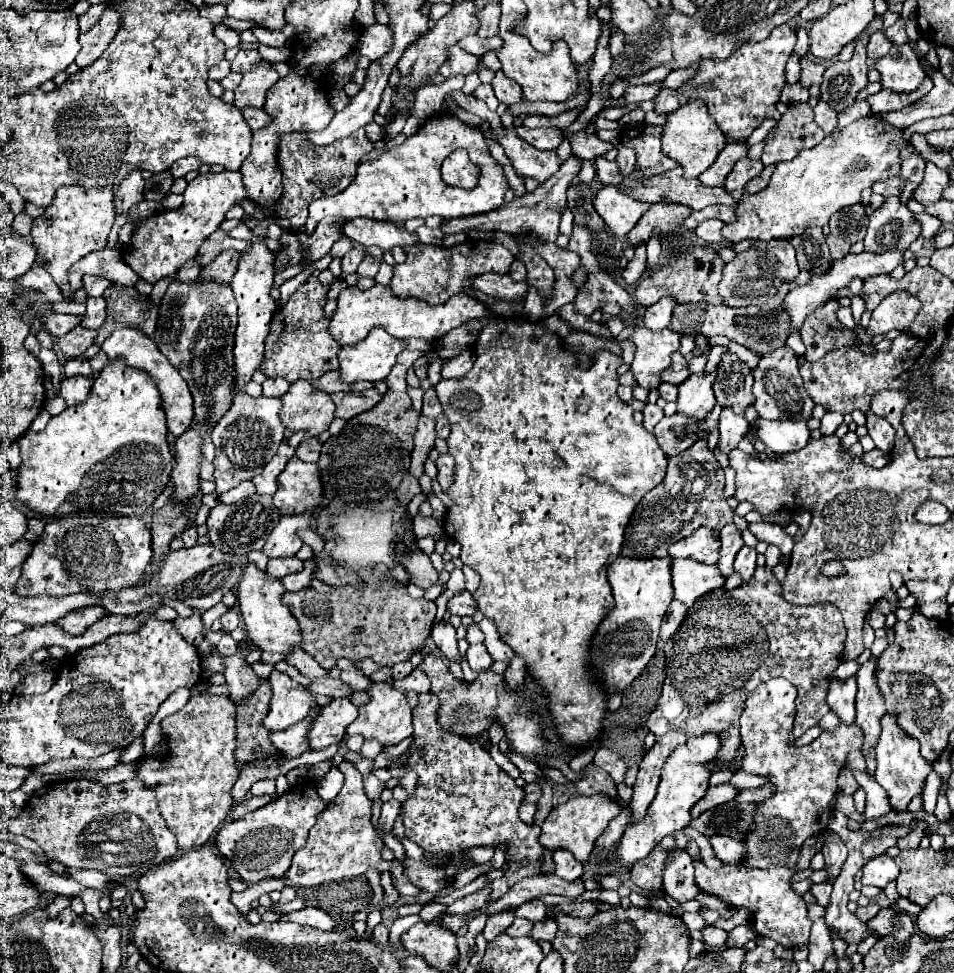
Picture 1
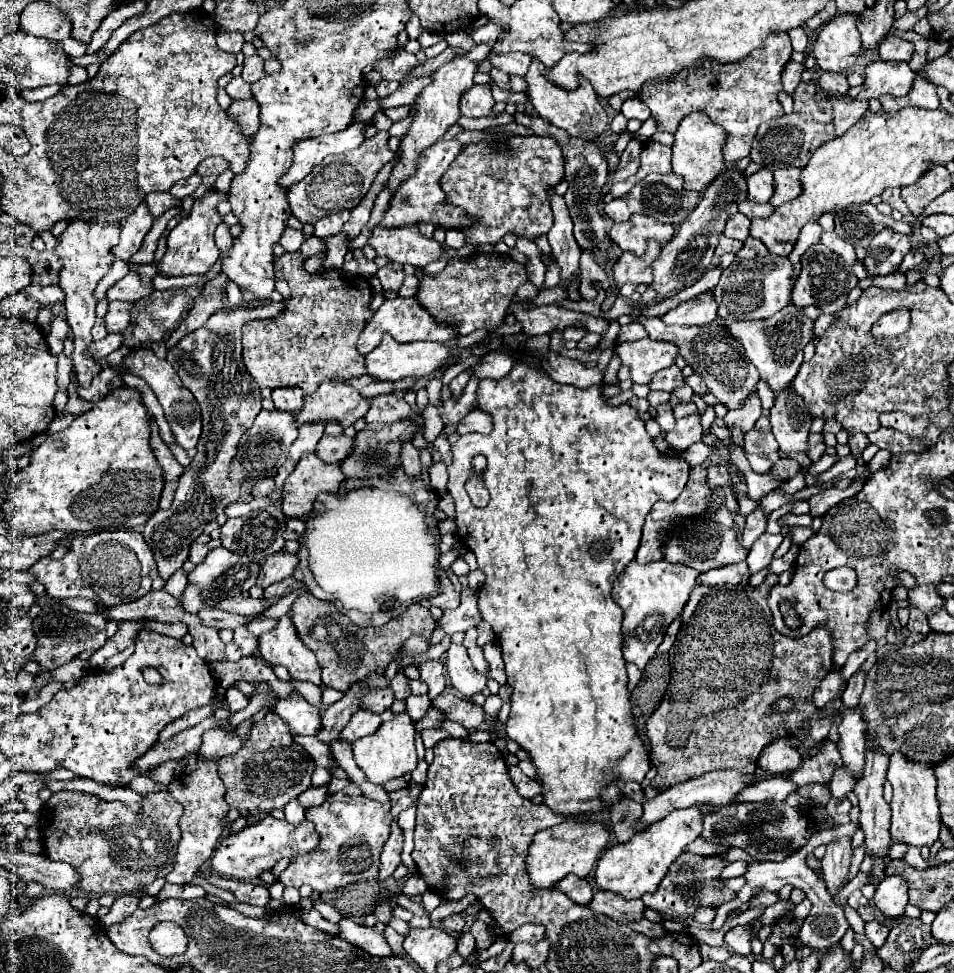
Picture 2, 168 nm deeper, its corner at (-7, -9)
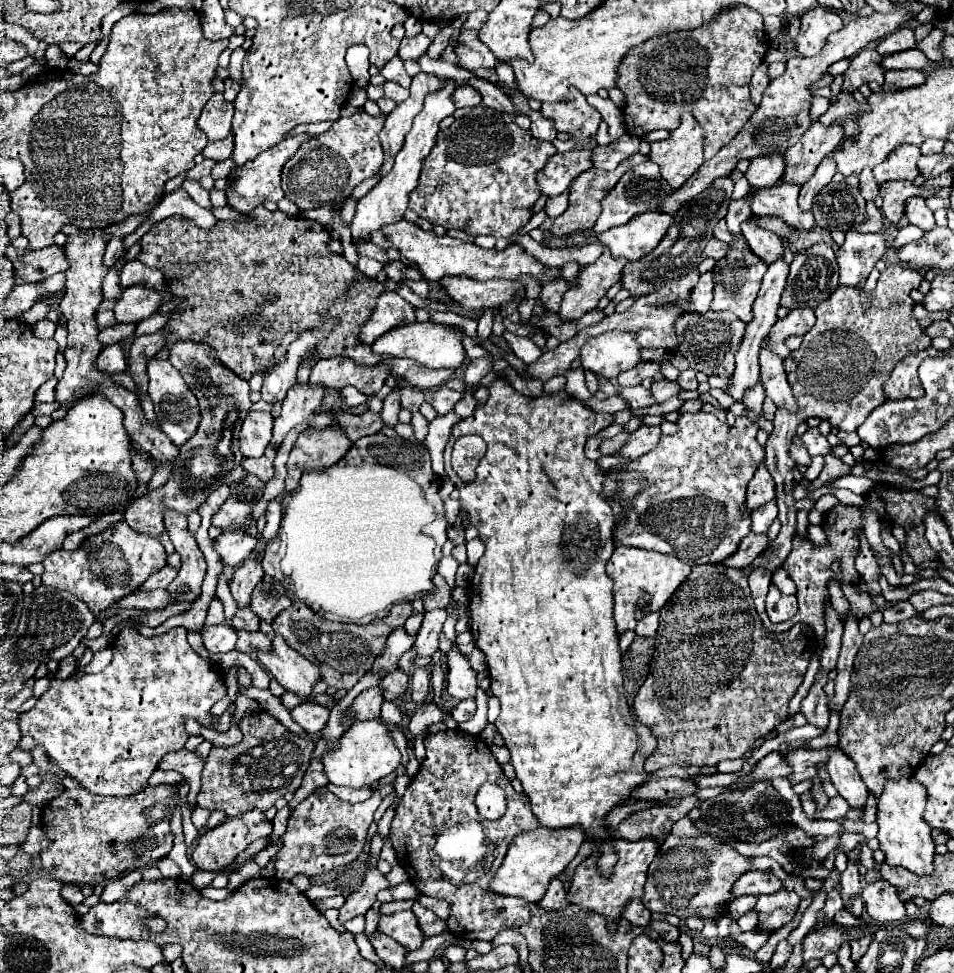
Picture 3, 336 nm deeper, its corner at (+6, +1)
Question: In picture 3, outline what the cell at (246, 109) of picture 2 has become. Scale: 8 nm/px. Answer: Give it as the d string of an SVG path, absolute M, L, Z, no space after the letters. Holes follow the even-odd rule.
M215 93L201 117L197 119L197 127L207 135L209 141L225 139L231 133L231 119L233 119L233 103L227 103L221 93Z

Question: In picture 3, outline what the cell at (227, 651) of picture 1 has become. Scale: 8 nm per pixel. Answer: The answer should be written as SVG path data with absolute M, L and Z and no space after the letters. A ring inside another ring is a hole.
M211 625L211 627L203 629L201 639L209 653L227 653L227 651L235 649L237 633L235 633L235 629L229 629L225 625Z

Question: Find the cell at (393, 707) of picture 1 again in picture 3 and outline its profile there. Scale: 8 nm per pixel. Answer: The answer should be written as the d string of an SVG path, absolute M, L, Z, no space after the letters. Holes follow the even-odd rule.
M377 719L357 721L349 731L343 733L341 747L337 751L323 755L327 779L333 785L345 785L345 787L353 787L353 789L367 787L373 781L379 781L381 777L389 775L391 771L395 771L399 767L399 761L401 761L401 753L393 745L389 729Z

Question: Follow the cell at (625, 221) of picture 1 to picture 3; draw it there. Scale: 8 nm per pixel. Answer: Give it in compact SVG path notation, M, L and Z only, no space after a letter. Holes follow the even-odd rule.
M647 211L631 219L621 227L613 227L599 235L599 241L611 251L611 255L637 261L649 255L665 237L673 223L673 215L659 215L659 211Z

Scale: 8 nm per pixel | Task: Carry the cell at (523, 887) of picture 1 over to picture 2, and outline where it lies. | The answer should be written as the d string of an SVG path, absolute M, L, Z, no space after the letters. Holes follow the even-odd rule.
M596 891L594 899L588 903L588 907L594 913L604 913L620 923L644 917L642 915L644 903L640 899L624 899L616 893L608 893L608 891Z

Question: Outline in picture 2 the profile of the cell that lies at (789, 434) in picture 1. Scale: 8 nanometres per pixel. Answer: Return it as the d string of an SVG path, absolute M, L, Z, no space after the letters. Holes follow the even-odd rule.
M810 433L808 435L808 451L806 455L810 457L810 461L818 461L822 457L822 453L826 451L826 445L822 441L822 433Z

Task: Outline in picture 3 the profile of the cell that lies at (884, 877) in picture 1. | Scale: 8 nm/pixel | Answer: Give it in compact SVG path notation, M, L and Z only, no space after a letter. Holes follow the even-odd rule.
M887 881L865 885L861 891L861 899L865 901L865 911L873 919L873 923L889 925L907 917L905 903L901 903L895 887Z

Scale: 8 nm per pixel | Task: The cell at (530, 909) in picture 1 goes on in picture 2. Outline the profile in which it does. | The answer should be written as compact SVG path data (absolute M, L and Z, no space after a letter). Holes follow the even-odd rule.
M528 923L528 925L522 925L520 929L512 931L508 939L514 941L514 943L518 943L518 941L536 943L536 941L540 941L542 937L544 937L544 927L542 927L542 925L532 925L532 923Z

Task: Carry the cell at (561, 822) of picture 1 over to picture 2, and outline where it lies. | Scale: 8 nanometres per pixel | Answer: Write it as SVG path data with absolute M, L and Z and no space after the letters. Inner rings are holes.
M568 817L560 825L536 833L526 857L532 883L536 883L538 887L554 887L562 877L570 873L578 877L588 877L596 861L600 859L602 851L606 849L608 837L610 831L606 823L592 819L578 819L578 817Z

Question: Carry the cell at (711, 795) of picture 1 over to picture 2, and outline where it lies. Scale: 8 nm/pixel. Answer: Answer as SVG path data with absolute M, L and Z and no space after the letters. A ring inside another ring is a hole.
M768 777L764 781L758 781L756 785L748 785L744 787L738 795L736 795L736 803L754 803L754 801L782 801L786 799L788 793L796 791L796 785L788 783L788 779L784 777Z

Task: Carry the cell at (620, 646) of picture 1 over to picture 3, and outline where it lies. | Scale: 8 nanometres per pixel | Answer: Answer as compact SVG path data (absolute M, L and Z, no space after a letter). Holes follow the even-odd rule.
M615 547L607 563L607 575L615 581L615 623L617 631L623 633L625 629L635 629L637 621L653 611L659 611L673 591L685 581L691 573L691 567L679 561L673 555L655 553L647 549L631 549L631 547Z

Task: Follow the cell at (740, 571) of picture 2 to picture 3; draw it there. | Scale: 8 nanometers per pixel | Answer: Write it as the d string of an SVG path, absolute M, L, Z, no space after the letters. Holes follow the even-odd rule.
M749 533L749 535L741 541L739 551L733 555L733 559L727 559L727 561L723 561L723 563L729 565L729 567L745 569L745 567L751 565L751 561L753 561L757 555L761 555L761 553L767 549L767 543L769 543L767 533L761 533L761 535Z

